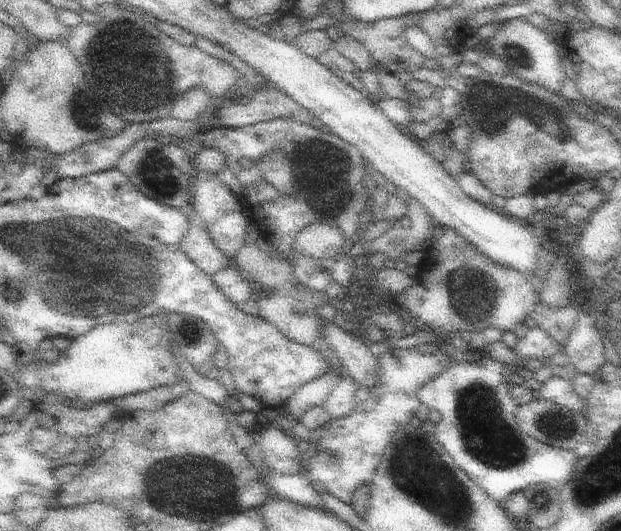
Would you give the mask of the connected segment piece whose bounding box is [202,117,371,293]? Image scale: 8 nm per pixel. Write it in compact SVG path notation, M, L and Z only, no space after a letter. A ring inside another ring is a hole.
M273 118L261 121L254 125L246 125L238 128L218 127L205 131L202 137L203 148L218 148L224 155L225 166L238 178L242 186L246 186L246 192L242 195L243 202L250 202L258 206L264 212L262 220L264 232L270 232L272 236L262 236L270 240L280 254L290 260L298 280L310 288L325 292L334 282L331 270L334 265L346 255L350 254L353 237L358 231L358 224L364 208L371 201L369 190L364 188L364 174L366 174L366 161L362 154L342 138L333 133L324 133L312 126L296 123L292 118ZM282 150L289 157L293 165L294 192L282 194L272 184L266 184L260 162L262 158L272 152ZM242 158L250 158L254 164L252 168L243 170L240 165ZM315 222L330 222L338 226L345 234L344 246L340 255L328 258L326 266L314 266L310 257L300 256L294 252L295 238L301 230Z

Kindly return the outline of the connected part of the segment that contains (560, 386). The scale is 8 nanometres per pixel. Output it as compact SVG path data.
M551 376L542 383L542 388L538 392L539 396L544 397L546 400L556 402L560 406L571 408L574 412L582 414L584 416L588 412L586 401L584 398L580 398L576 392L572 383L562 378L556 378Z

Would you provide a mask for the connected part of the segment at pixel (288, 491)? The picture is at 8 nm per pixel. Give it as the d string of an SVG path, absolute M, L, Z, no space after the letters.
M274 471L266 476L264 474L259 474L259 476L262 484L270 486L270 490L274 490L278 496L282 496L282 499L324 510L324 502L306 474L283 475Z

